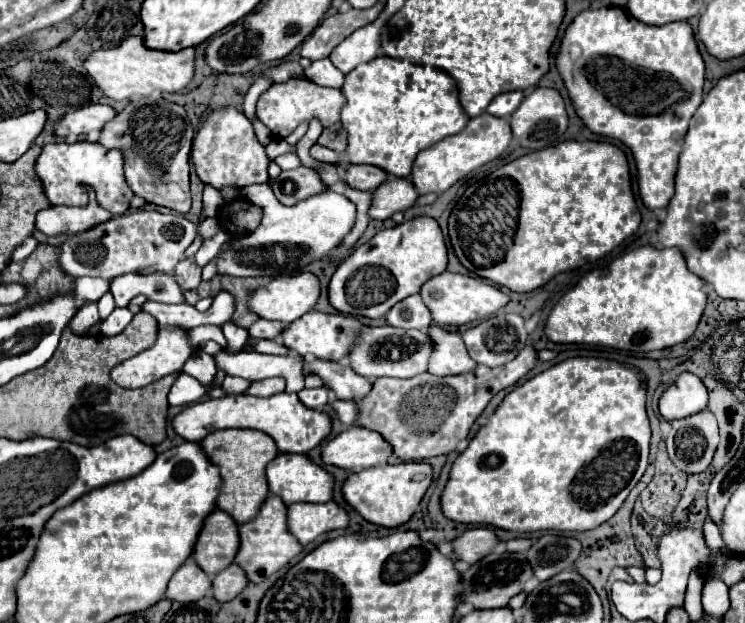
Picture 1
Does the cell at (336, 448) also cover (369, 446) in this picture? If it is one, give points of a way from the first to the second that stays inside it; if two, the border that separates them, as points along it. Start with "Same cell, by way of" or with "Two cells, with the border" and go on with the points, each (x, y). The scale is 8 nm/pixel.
Same cell, by way of (351, 451)

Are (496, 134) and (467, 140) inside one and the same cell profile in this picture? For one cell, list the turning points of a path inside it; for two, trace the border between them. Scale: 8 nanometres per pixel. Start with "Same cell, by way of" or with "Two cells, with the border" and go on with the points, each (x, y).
Same cell, by way of (482, 143)

